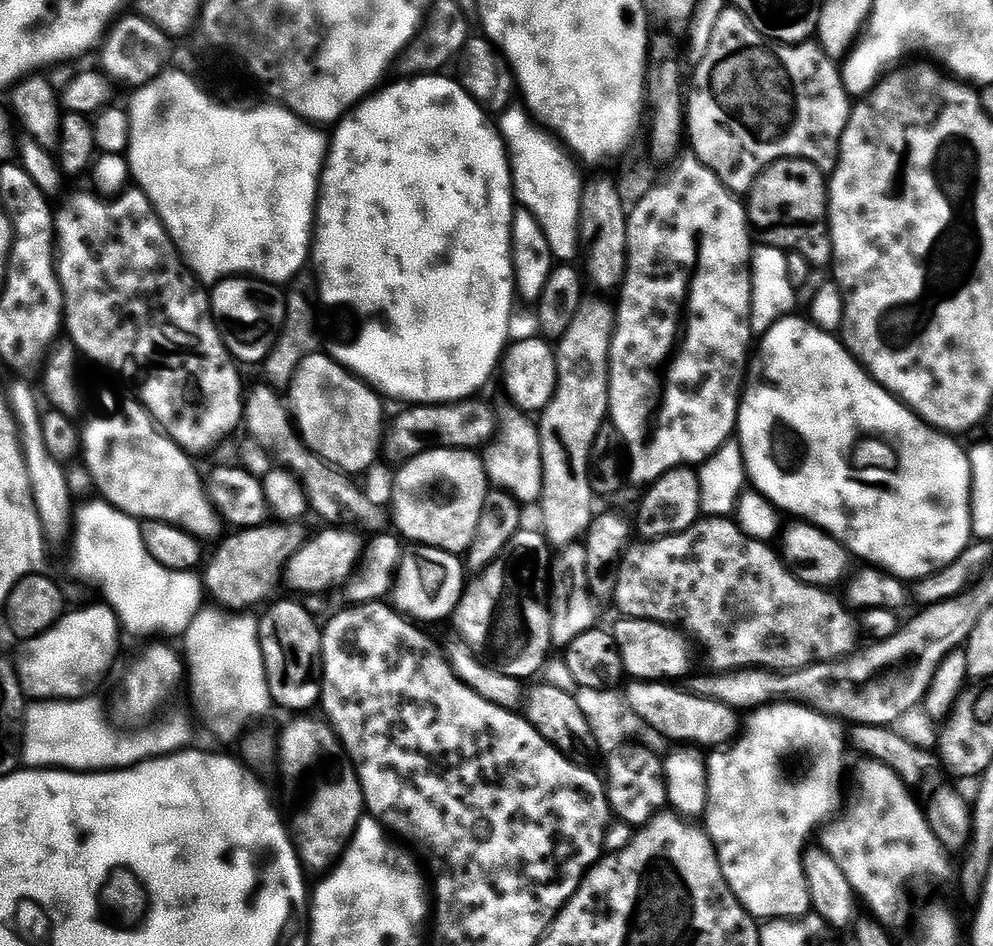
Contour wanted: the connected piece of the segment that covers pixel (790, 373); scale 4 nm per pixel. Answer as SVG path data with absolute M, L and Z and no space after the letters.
M791 314L780 319L776 324L770 326L767 333L761 335L758 340L758 347L754 352L754 359L750 364L750 371L746 377L746 387L742 393L742 399L740 401L740 413L736 419L736 432L738 433L738 443L740 444L742 451L744 452L745 470L747 472L747 479L750 481L751 487L758 490L768 501L771 501L773 505L781 513L793 512L793 517L803 518L807 523L816 524L819 528L824 529L825 532L829 532L832 537L839 540L845 548L848 549L849 553L853 557L861 556L861 561L867 562L869 565L883 568L885 572L889 572L892 576L898 576L905 582L915 582L917 580L923 580L925 576L934 574L938 569L946 567L950 562L954 562L957 558L967 550L968 545L973 543L974 537L972 535L971 528L971 464L968 461L969 453L966 448L959 444L955 435L941 432L939 428L934 428L928 424L927 421L921 420L911 408L908 407L904 401L898 399L892 393L887 392L878 381L876 381L872 373L848 351L847 347L833 333L824 332L820 328L817 328L815 324L809 322L807 319L804 320L798 316L800 314Z

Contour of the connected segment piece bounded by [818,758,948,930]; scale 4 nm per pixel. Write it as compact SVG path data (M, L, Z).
M871 758L860 761L848 809L819 829L818 844L842 866L852 891L868 903L871 915L885 928L895 930L908 920L908 876L923 872L940 876L948 868L948 856L932 832L922 804L912 797L913 789L883 762Z

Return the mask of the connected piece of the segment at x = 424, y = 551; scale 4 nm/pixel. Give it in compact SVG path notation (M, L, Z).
M412 544L403 549L400 557L396 582L390 593L391 603L397 612L413 622L428 625L435 620L444 620L447 616L449 619L455 613L464 593L464 572L466 573L466 568L459 555L425 544Z

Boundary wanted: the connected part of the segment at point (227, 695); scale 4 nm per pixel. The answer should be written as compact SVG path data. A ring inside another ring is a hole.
M201 607L194 622L190 622L190 626L184 631L182 660L186 665L186 680L192 683L192 704L196 707L197 714L212 724L220 724L222 731L232 732L239 724L254 720L267 708L273 707L260 649L260 621L255 615L252 617L252 614L229 614L223 607L208 607Z

